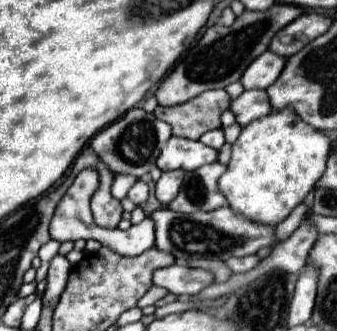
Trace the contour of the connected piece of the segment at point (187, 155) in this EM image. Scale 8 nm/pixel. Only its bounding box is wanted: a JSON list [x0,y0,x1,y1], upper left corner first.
[156,136,218,170]

